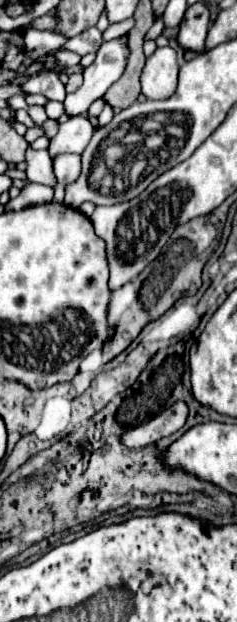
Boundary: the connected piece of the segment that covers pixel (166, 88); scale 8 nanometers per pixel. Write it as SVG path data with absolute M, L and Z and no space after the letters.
M165 46L157 48L141 74L141 90L149 100L165 100L175 94L177 88L177 58L175 50Z

